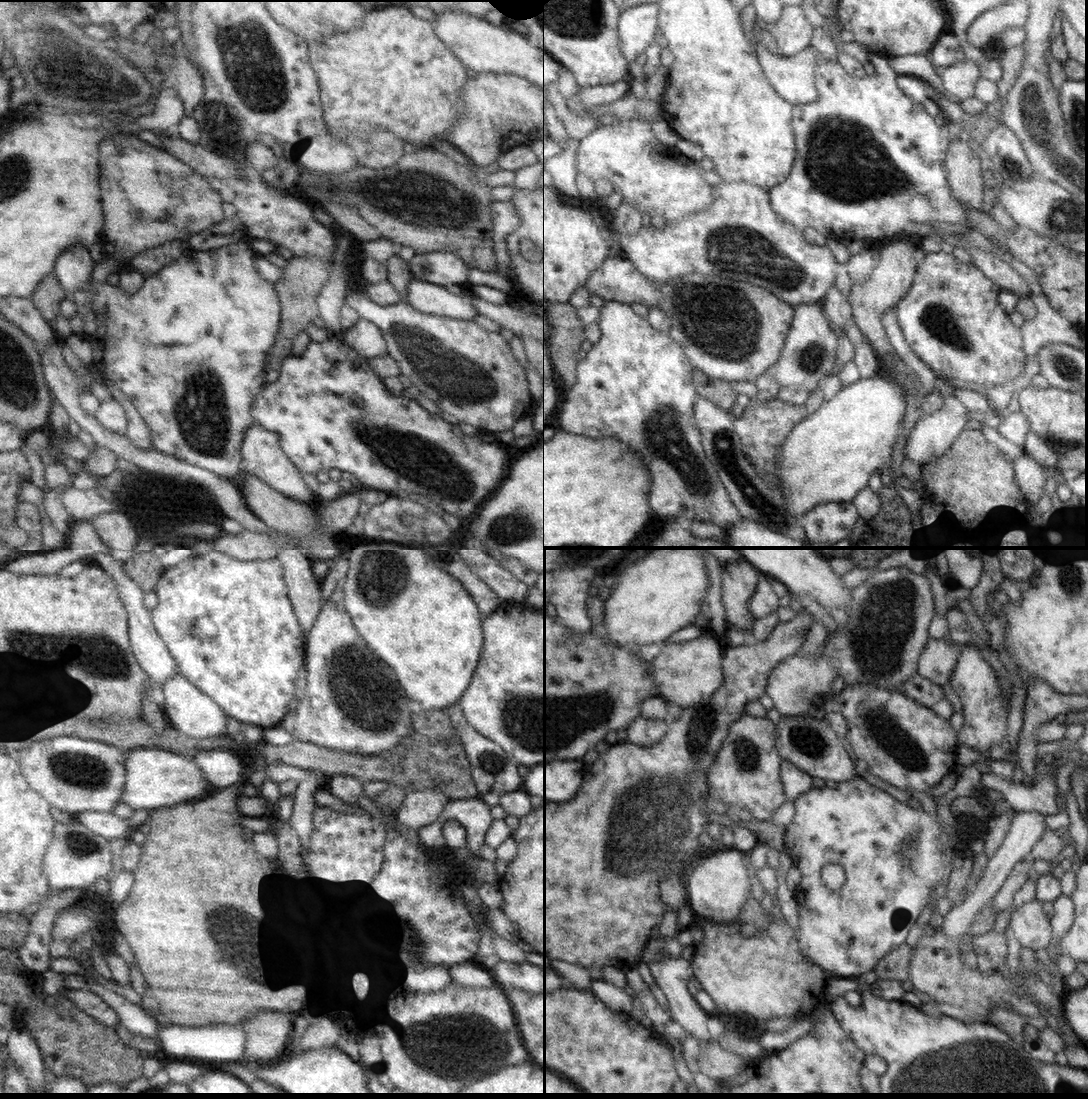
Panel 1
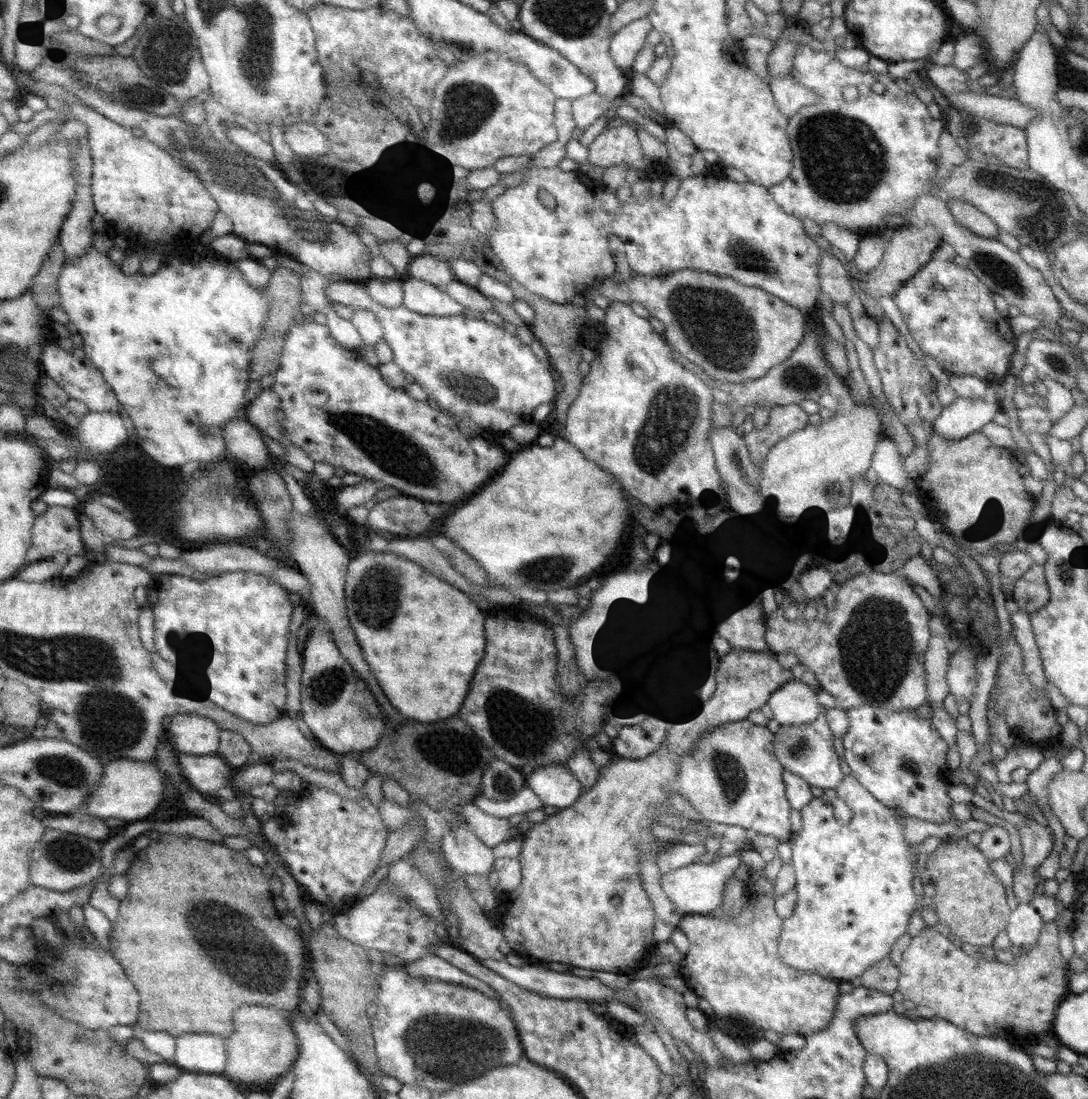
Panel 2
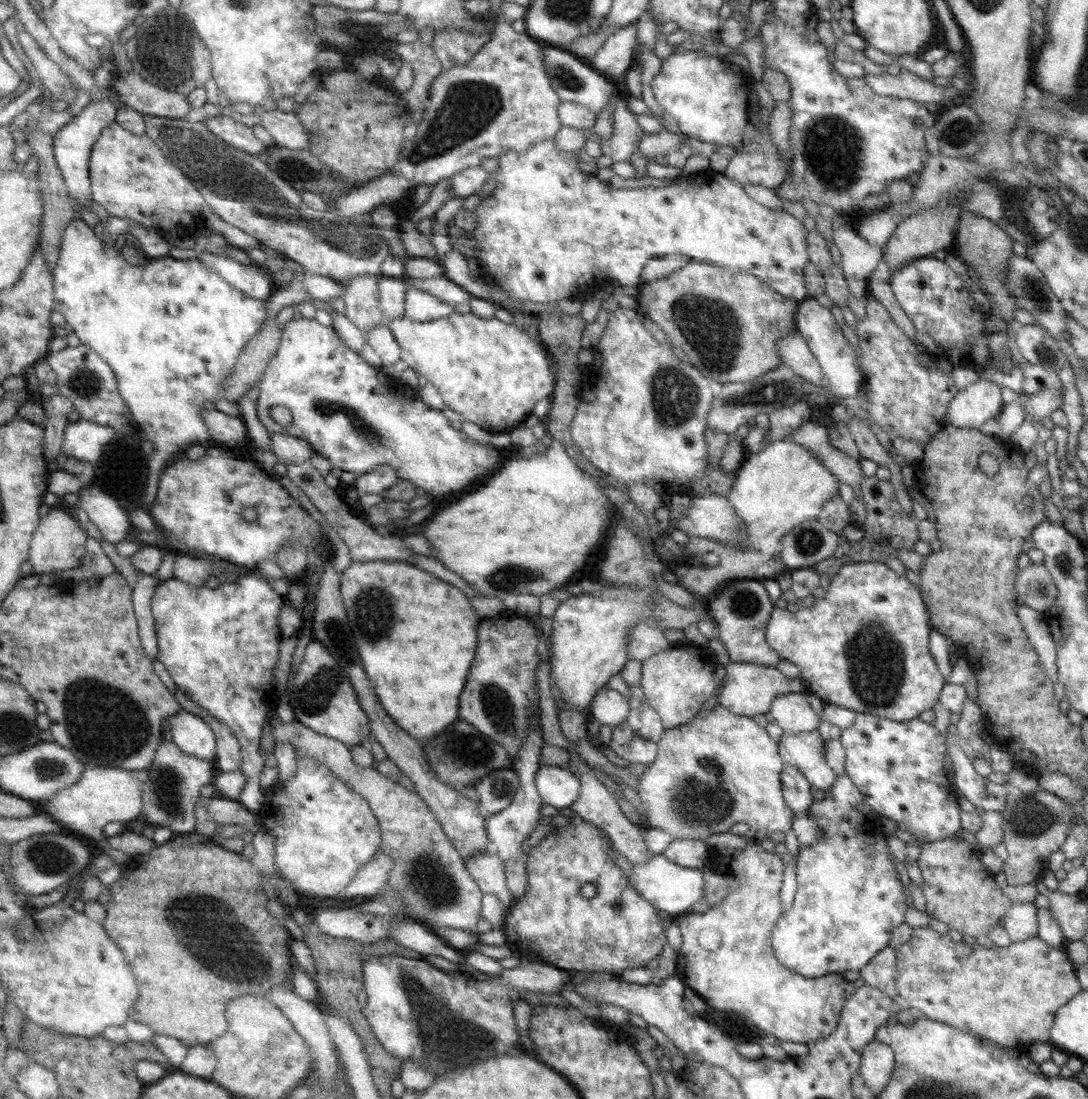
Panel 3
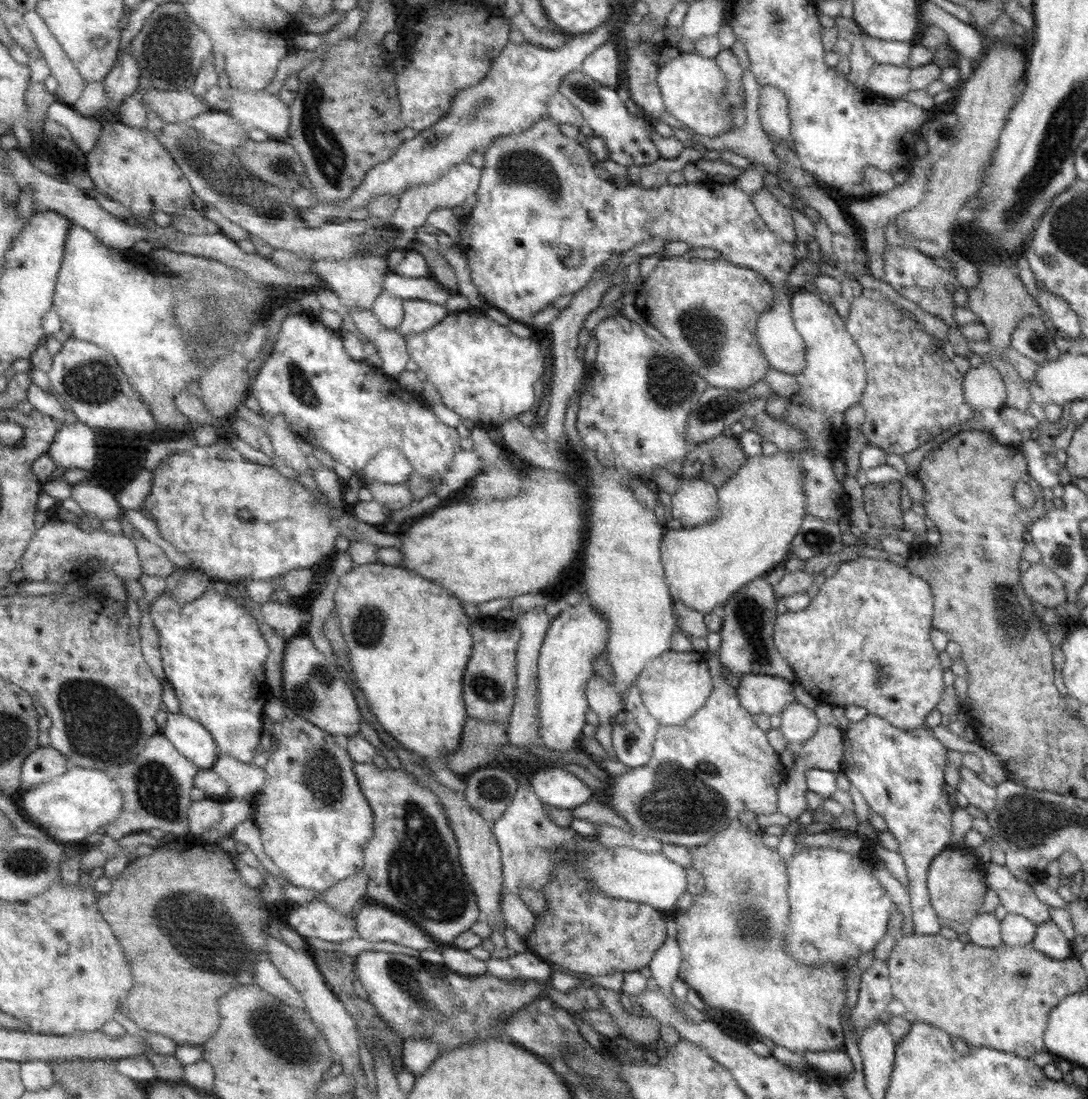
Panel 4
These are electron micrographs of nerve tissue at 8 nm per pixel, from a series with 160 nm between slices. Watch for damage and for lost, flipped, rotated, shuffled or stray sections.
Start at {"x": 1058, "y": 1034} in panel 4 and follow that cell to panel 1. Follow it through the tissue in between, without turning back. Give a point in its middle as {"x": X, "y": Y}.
{"x": 1087, "y": 1010}

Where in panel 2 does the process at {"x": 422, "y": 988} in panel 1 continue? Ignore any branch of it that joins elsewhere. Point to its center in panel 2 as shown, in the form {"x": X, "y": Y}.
{"x": 433, "y": 967}

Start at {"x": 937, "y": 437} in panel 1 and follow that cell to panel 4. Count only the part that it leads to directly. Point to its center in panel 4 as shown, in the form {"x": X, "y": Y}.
{"x": 984, "y": 390}

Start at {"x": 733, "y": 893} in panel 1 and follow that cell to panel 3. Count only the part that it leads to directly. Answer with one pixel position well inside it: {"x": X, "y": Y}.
{"x": 664, "y": 884}

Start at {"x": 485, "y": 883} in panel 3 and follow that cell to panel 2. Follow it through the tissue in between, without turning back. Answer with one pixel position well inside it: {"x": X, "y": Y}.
{"x": 463, "y": 850}

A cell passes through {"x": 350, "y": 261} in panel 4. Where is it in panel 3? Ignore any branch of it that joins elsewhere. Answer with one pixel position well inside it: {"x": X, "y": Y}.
{"x": 361, "y": 295}

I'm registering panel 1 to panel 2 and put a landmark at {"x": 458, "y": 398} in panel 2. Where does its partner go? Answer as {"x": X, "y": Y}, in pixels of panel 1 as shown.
{"x": 456, "y": 399}

